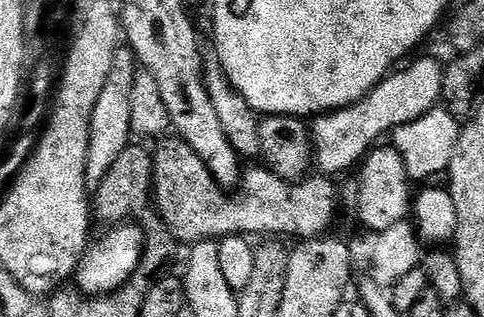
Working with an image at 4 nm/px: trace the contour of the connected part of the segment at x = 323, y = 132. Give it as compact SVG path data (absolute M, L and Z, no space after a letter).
M429 56L408 64L386 76L358 103L339 111L324 113L314 119L311 131L315 162L322 173L336 176L335 174L345 172L353 166L355 168L380 141L378 139L381 136L386 137L399 126L417 121L438 107L445 94L443 64Z

